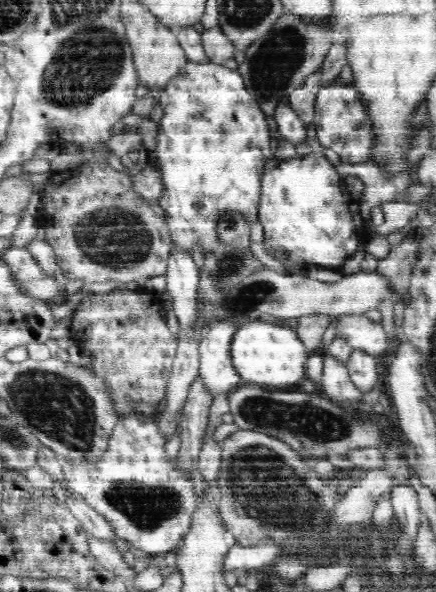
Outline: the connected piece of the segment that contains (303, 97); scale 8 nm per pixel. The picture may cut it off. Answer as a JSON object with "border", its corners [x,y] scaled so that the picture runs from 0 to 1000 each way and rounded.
{"border":[[[741,117],[713,123],[695,144],[674,150],[663,164],[663,179],[677,186],[681,198],[690,201],[700,215],[716,208],[722,191],[722,172],[729,154],[741,147]]]}

